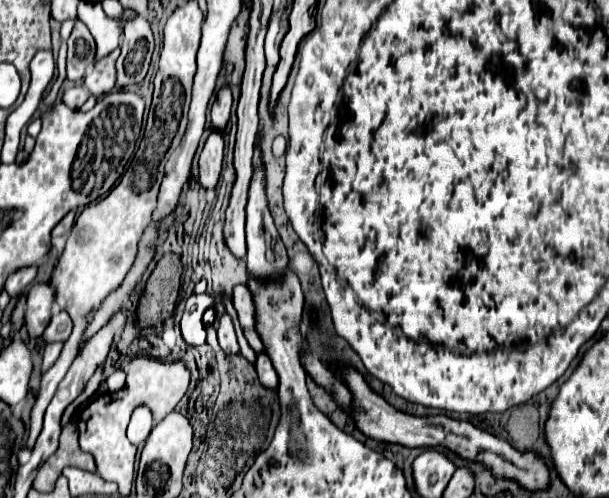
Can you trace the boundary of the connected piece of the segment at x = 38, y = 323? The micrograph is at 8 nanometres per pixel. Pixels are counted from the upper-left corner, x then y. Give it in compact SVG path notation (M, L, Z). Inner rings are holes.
M34 283L28 289L28 307L26 307L26 327L30 337L40 337L50 321L52 307L56 301L56 289L46 283Z

